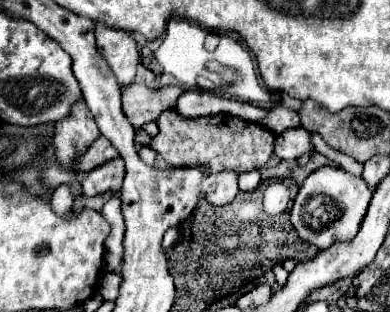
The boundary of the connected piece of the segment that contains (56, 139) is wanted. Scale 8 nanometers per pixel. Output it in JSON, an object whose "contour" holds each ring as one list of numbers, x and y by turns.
{"contour":[[84,101,72,107,72,115,62,119,54,127,52,145,56,151,56,159,64,163,64,171,78,175,76,161,88,151,88,147,100,137,100,129,94,121,94,115,86,107]]}

